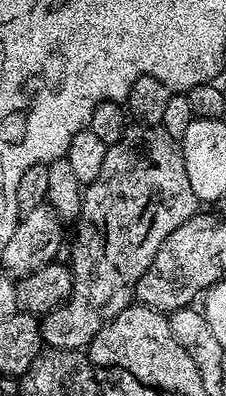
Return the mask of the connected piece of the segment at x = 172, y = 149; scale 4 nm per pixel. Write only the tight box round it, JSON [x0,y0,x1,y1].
[42,124,197,350]

